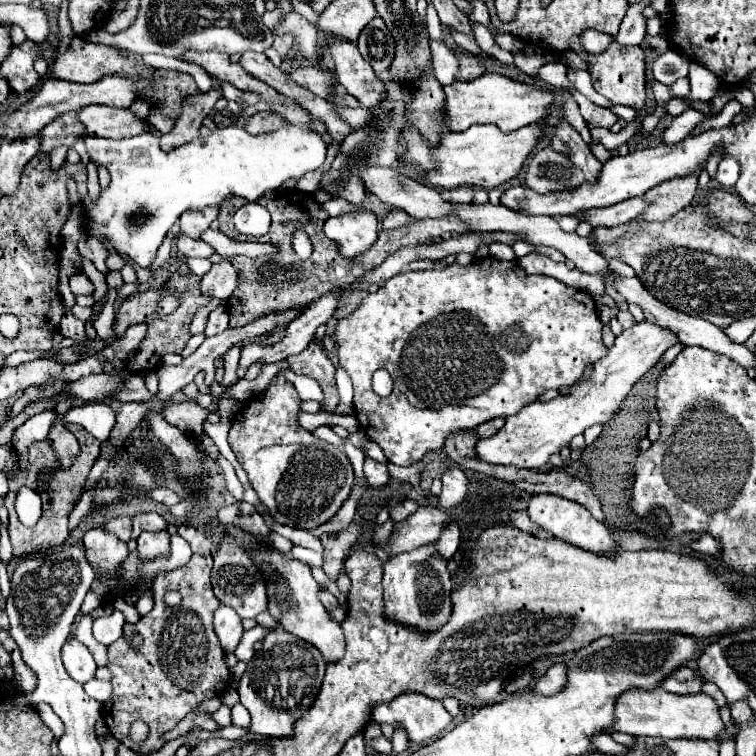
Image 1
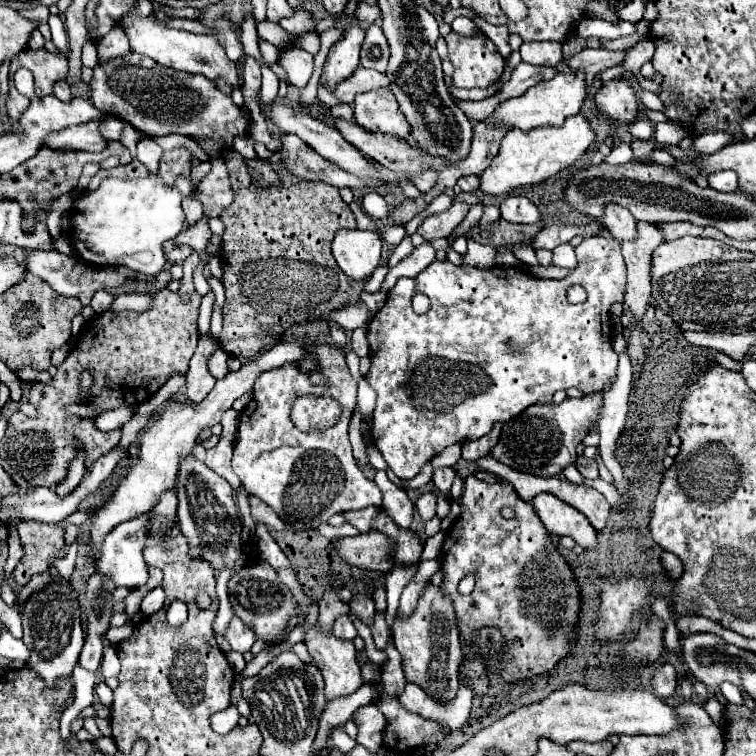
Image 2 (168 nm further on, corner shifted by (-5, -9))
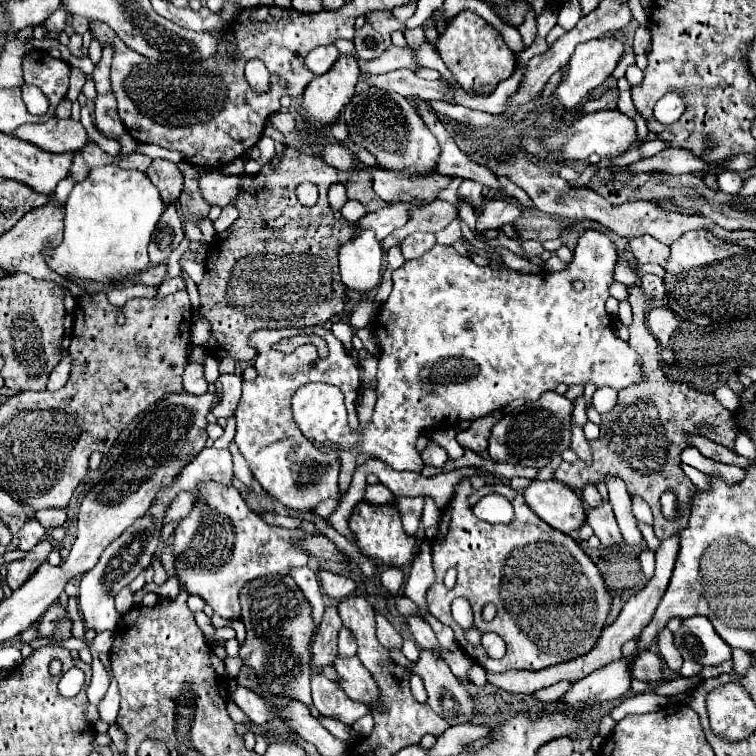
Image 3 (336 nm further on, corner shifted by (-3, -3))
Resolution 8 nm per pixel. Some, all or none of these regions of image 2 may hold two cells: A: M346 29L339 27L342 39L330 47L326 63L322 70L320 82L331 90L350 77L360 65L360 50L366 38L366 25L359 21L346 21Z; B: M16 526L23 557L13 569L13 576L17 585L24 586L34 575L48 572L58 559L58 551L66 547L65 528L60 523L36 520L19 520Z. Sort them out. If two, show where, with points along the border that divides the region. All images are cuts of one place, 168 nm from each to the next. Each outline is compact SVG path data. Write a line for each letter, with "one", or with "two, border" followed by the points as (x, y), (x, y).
A: one
B: one

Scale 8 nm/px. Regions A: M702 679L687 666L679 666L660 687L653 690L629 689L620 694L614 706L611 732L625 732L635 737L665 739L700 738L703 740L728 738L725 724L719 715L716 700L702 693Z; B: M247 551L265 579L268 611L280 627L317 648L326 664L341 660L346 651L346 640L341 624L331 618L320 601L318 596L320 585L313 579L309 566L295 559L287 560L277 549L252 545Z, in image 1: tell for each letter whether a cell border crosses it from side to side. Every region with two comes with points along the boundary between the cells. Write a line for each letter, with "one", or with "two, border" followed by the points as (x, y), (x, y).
A: two, border (660, 687), (675, 694), (701, 693)
B: one

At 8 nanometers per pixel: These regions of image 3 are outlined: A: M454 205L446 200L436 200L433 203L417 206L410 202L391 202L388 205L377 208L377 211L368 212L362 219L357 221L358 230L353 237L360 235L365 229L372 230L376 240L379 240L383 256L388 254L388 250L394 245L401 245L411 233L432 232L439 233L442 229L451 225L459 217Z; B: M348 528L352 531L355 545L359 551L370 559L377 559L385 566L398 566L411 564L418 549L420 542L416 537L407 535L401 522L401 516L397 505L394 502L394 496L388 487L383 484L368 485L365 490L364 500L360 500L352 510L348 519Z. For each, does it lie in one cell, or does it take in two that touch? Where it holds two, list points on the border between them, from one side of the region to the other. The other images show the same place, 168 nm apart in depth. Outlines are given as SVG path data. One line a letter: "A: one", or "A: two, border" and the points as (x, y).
A: two, border (416, 205), (408, 211), (408, 218), (402, 226), (395, 228), (379, 240)
B: two, border (362, 500), (376, 504), (385, 504), (393, 501)

